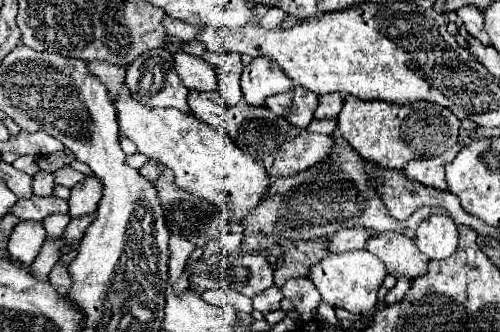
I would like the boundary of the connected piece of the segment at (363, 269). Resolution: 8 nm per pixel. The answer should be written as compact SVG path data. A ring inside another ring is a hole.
M349 251L339 255L327 255L321 263L311 267L309 279L315 283L321 299L331 307L341 307L359 315L373 315L377 305L377 291L383 285L387 267L369 251Z

